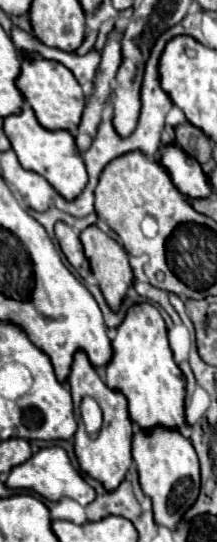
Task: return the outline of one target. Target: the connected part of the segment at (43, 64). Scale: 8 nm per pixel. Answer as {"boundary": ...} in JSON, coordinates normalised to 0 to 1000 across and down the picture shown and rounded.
{"boundary":[[[124,101],[106,105],[106,124],[97,124],[97,138],[78,146],[78,161],[88,168],[115,175],[115,186],[152,197],[180,227],[226,238],[226,242],[327,242],[346,245],[373,223],[373,208],[392,201],[392,175],[373,157],[355,153],[355,146],[336,142],[336,135],[263,116],[263,113],[217,113],[189,101]]]}

